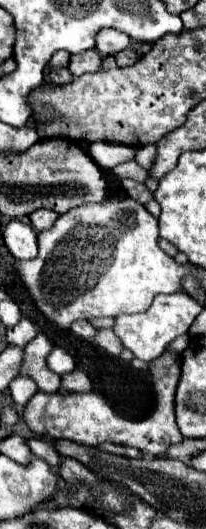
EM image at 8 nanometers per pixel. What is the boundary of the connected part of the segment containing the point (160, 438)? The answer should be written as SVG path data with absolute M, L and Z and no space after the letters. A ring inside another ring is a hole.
M164 352L160 358L154 360L154 368L150 370L150 376L152 376L154 390L156 390L156 408L144 420L126 420L126 418L118 416L110 408L110 404L96 392L66 394L66 396L38 392L28 400L22 418L28 424L28 428L40 436L48 434L54 440L64 438L64 440L72 440L72 442L78 442L84 446L98 446L102 442L114 442L114 444L138 448L140 452L148 454L148 456L160 458L160 456L166 456L166 452L172 444L176 444L184 438L174 420L174 392L176 392L178 378L180 378L178 356Z

